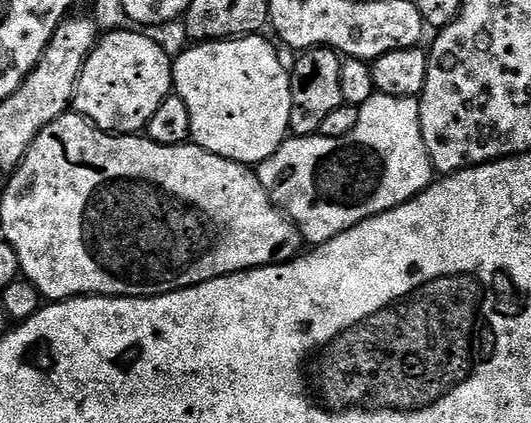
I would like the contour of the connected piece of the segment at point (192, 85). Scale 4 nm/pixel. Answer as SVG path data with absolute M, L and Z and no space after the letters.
M257 34L238 36L234 40L196 42L172 61L172 87L190 112L191 143L202 150L210 150L210 154L249 166L259 166L264 160L270 159L290 136L288 123L292 105L292 78L286 64L284 68L276 53L277 45L271 39L268 41L264 38Z

